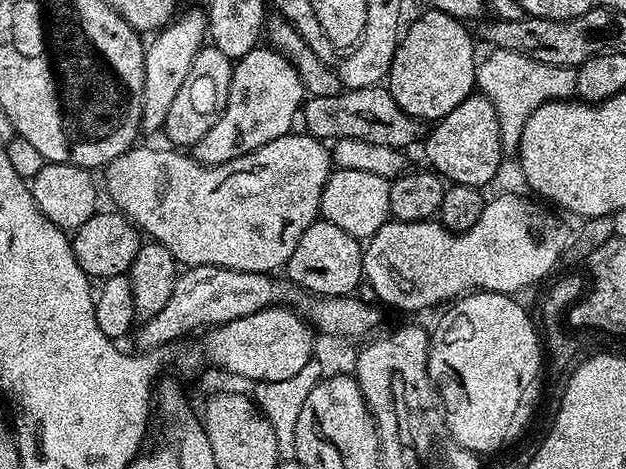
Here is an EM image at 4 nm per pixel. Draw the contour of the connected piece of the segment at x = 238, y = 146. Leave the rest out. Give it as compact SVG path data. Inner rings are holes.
M267 46L254 47L233 65L226 106L218 122L206 130L197 144L191 145L191 155L199 164L221 164L289 135L305 98L301 78L285 56Z

